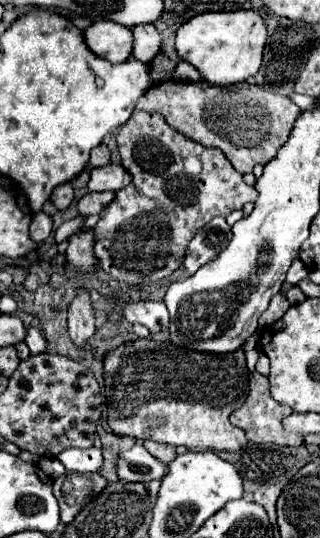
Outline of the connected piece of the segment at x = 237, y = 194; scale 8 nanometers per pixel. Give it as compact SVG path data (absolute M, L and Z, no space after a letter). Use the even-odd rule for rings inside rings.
M135 110L131 118L125 122L125 126L121 126L117 132L117 148L121 154L121 166L131 174L133 180L129 186L115 192L113 202L101 210L99 222L93 228L93 240L95 240L93 250L99 260L99 266L111 278L123 284L147 286L147 284L157 284L159 280L171 276L183 264L185 248L197 230L201 230L211 218L227 216L233 210L243 208L243 204L255 202L257 198L257 190L245 184L243 174L239 174L233 168L233 164L229 164L227 156L221 150L207 148L183 136L181 132L171 128L165 122L165 118L157 112ZM187 156L197 156L201 160L203 168L199 174L189 176L185 172L183 162Z

